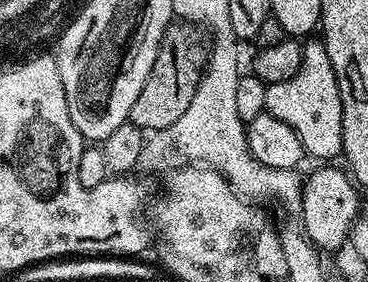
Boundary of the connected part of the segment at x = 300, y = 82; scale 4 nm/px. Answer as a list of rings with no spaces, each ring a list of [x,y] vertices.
[[[307,40],[302,43],[303,59],[297,76],[284,82],[272,82],[265,92],[266,113],[277,116],[289,124],[301,140],[304,151],[319,160],[335,160],[343,153],[342,100],[337,76],[322,41]]]

